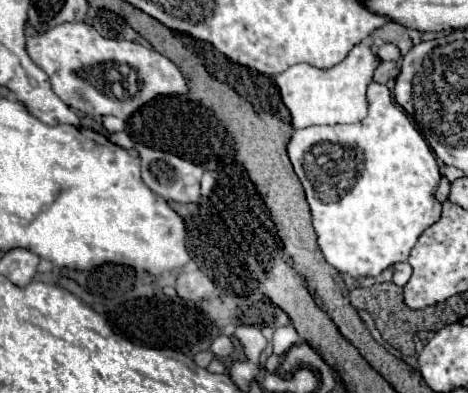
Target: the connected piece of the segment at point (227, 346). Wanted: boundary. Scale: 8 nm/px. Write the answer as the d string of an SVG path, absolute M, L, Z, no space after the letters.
M219 335L213 345L211 345L211 351L217 355L217 357L227 357L233 353L233 341L227 337L227 335Z

